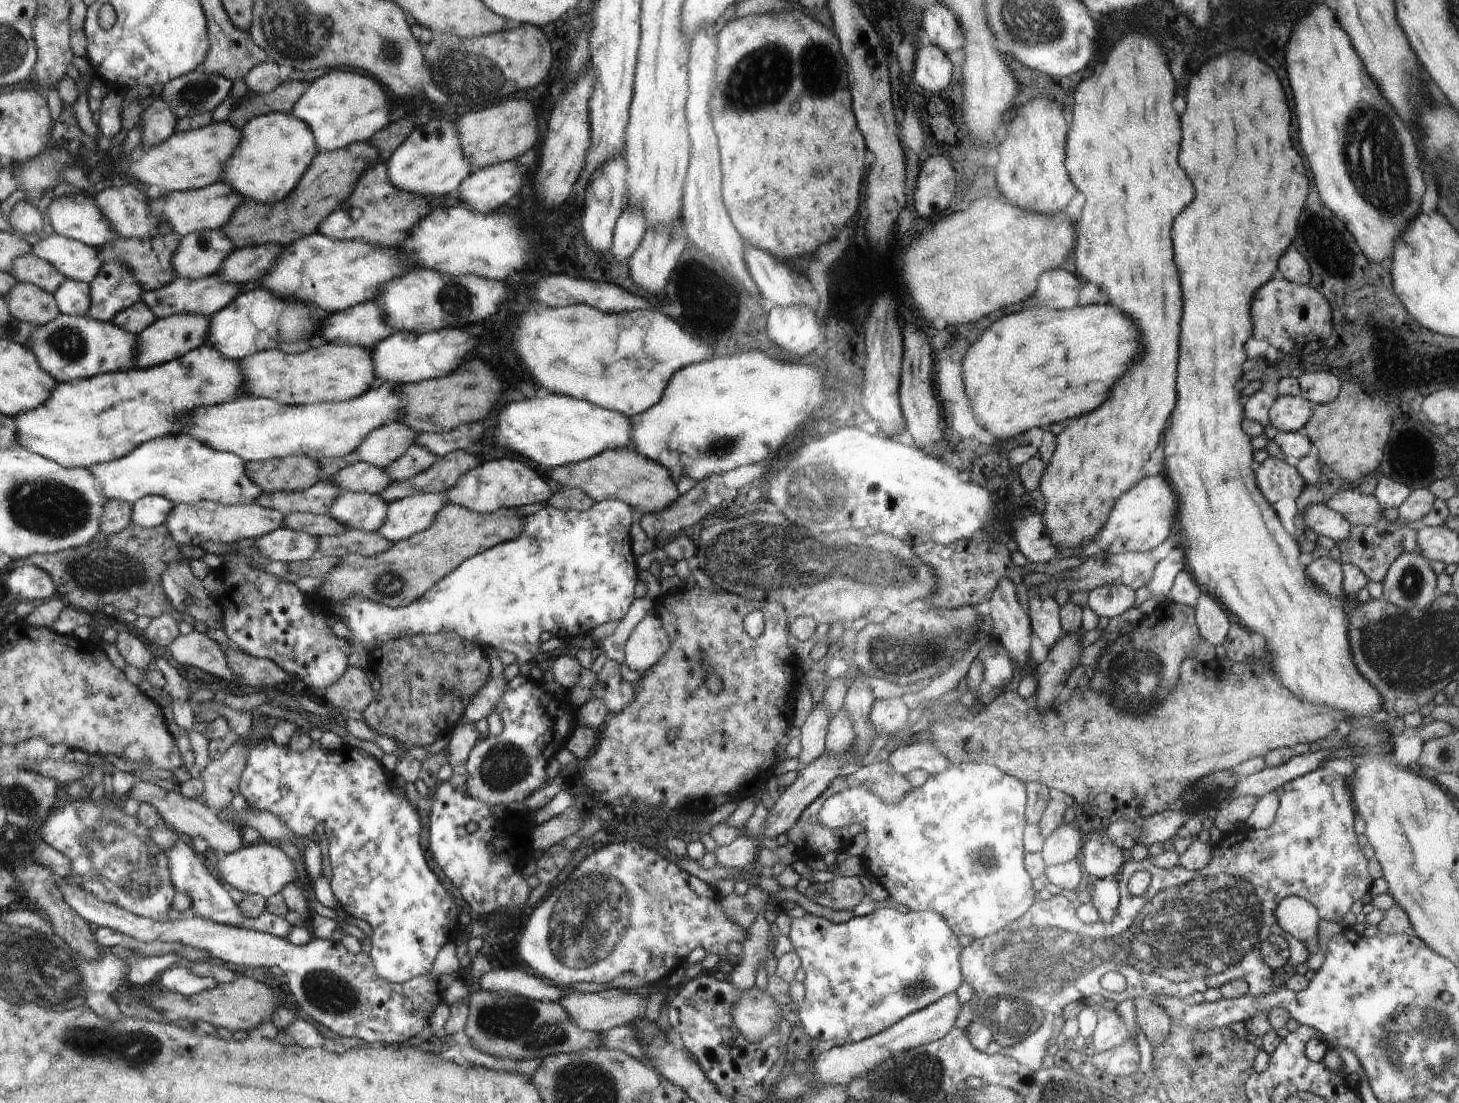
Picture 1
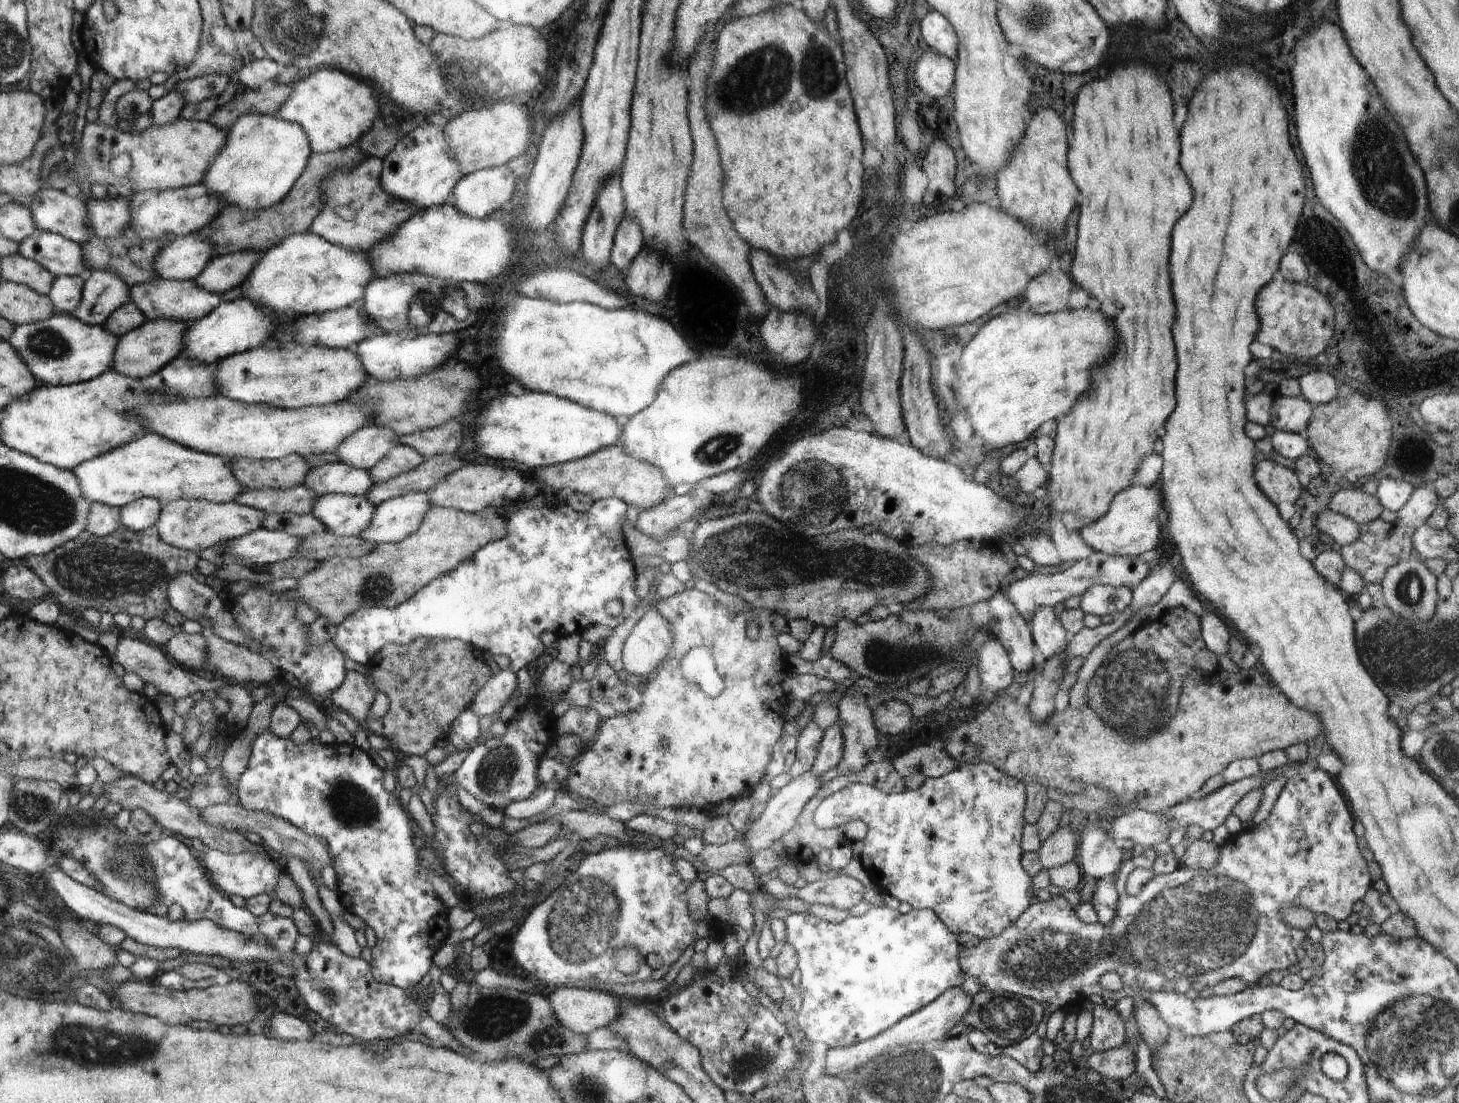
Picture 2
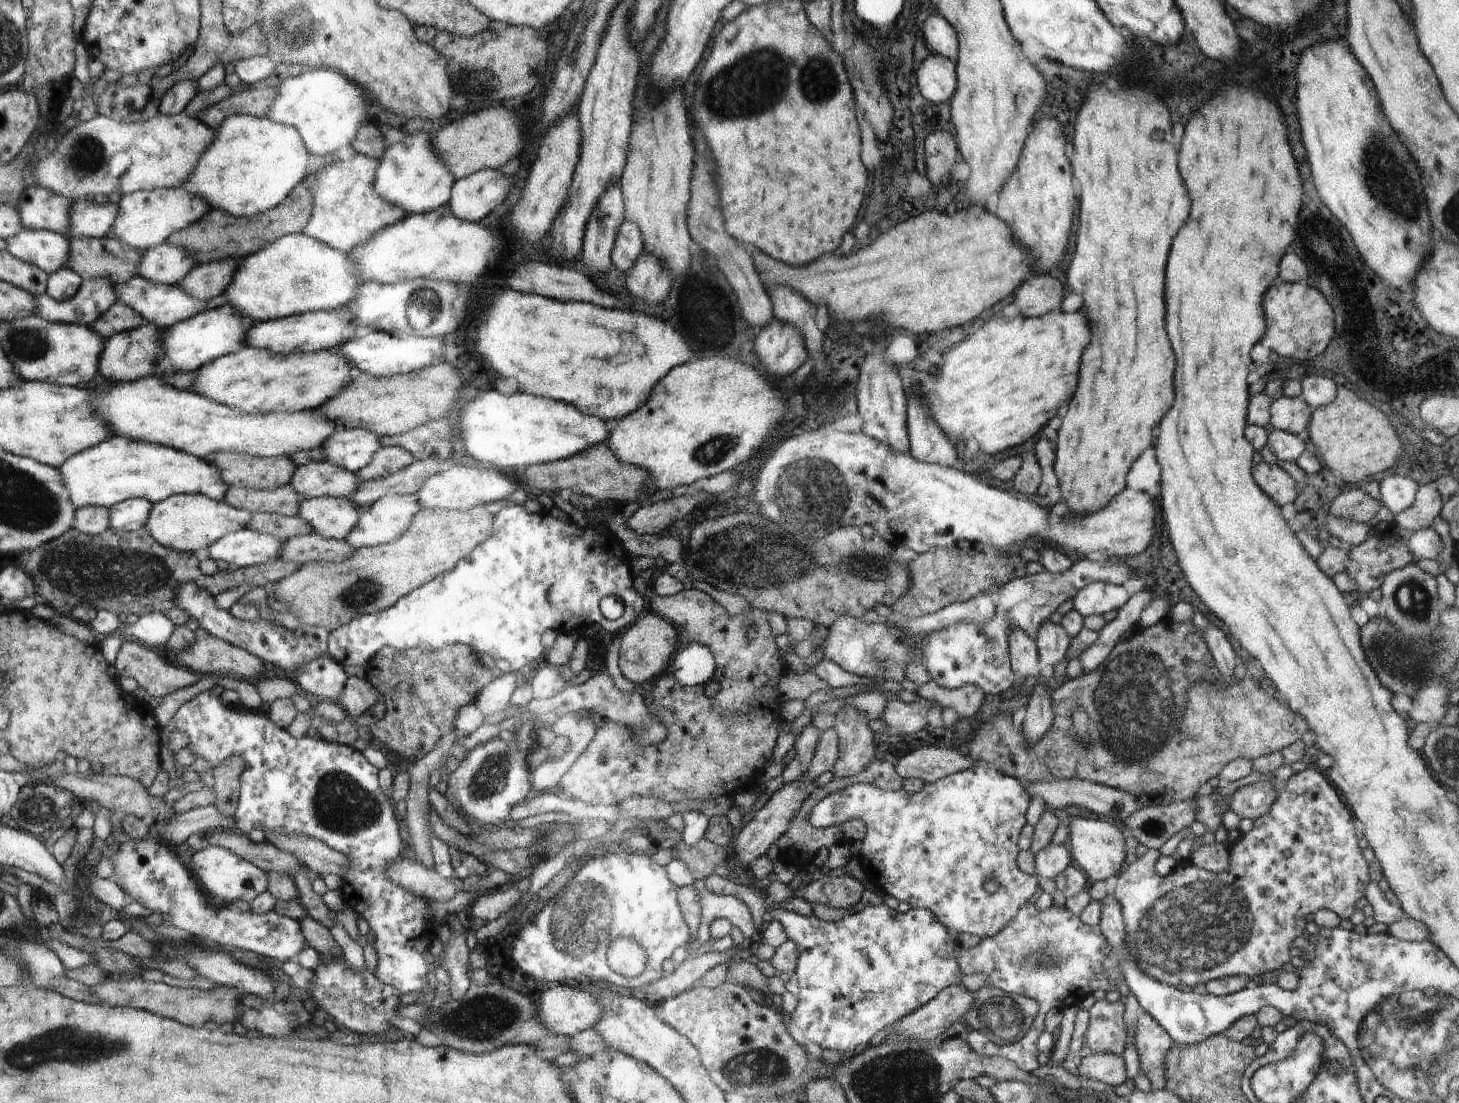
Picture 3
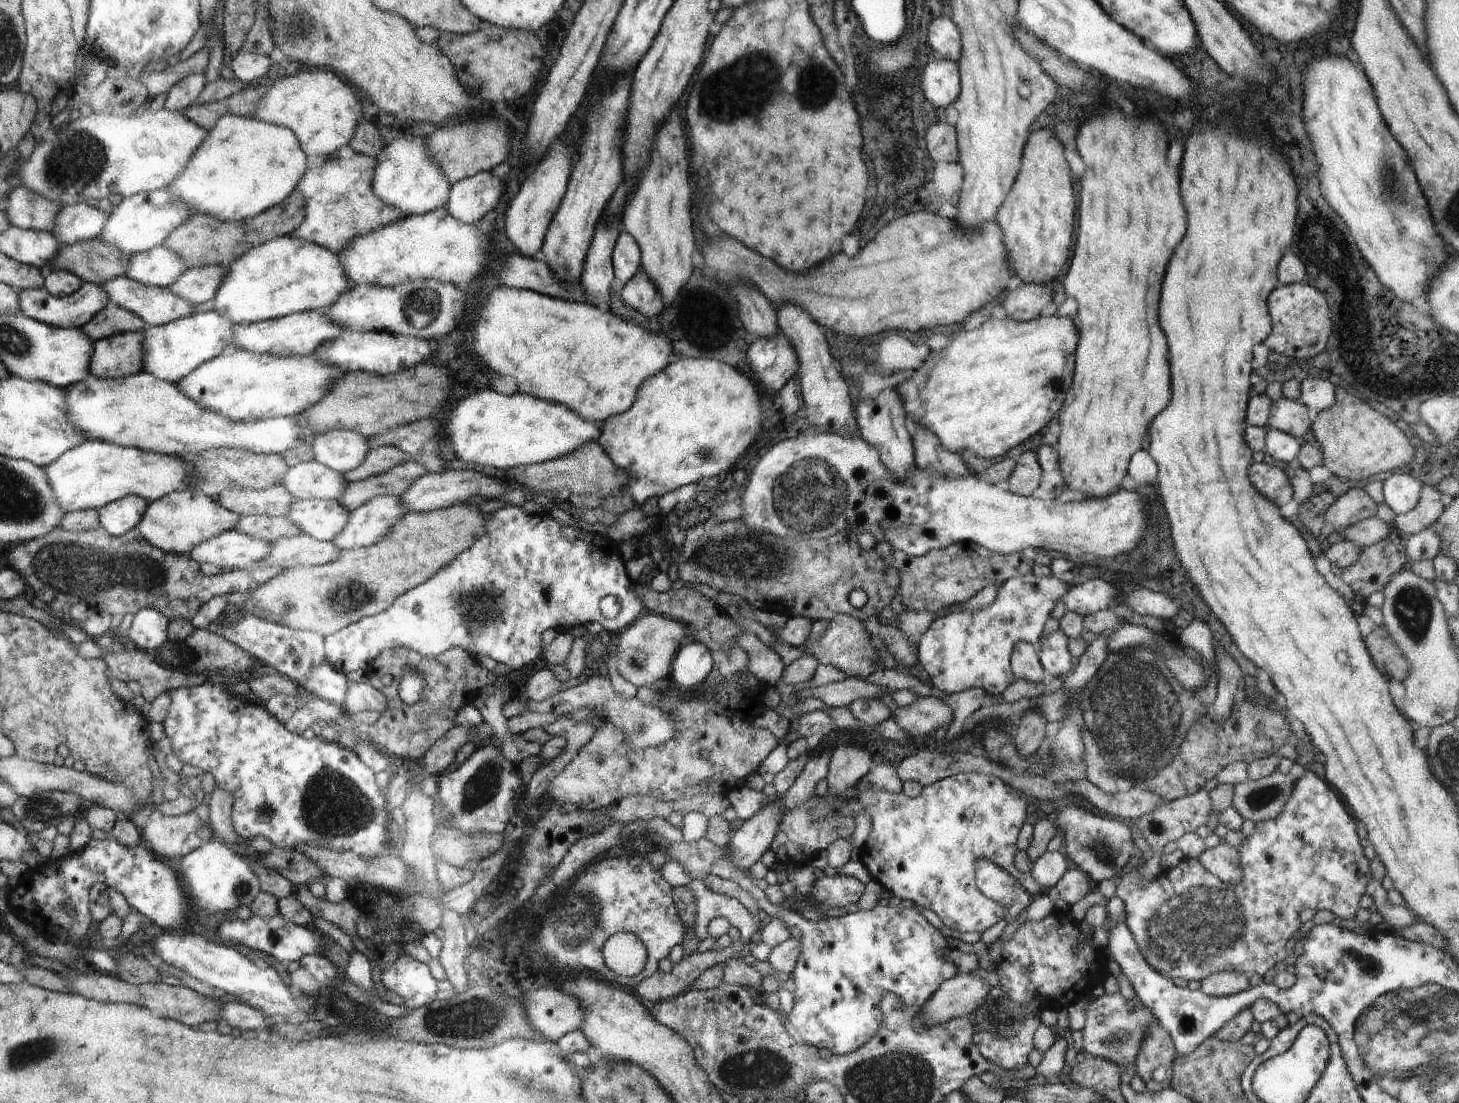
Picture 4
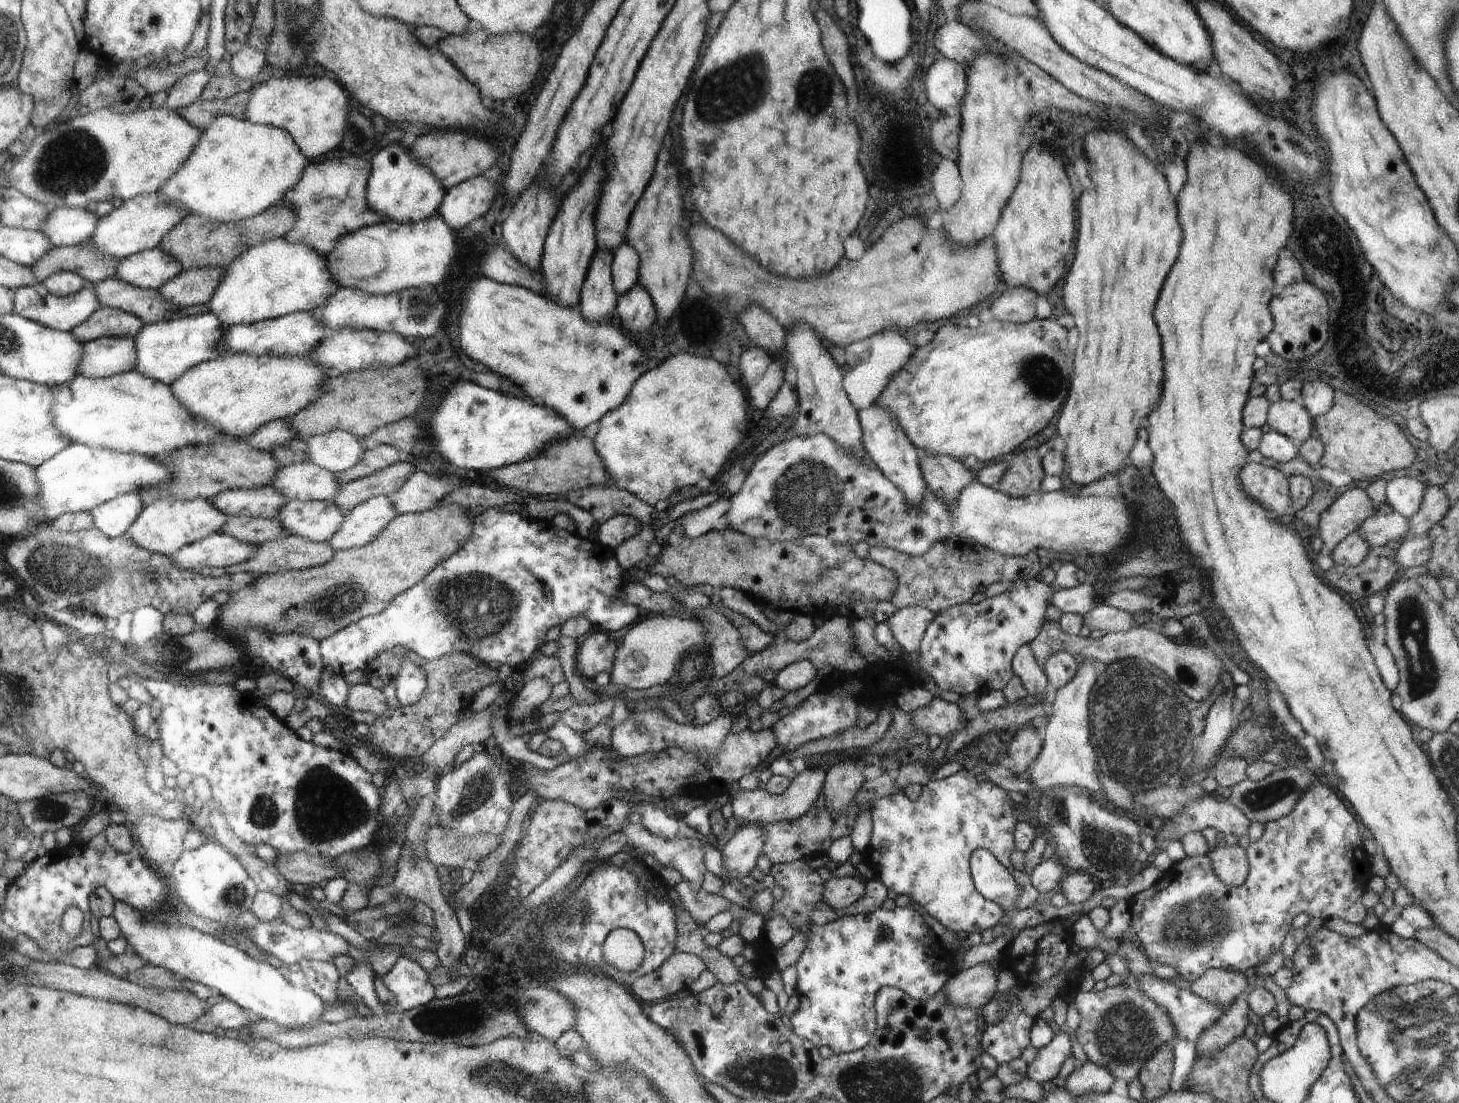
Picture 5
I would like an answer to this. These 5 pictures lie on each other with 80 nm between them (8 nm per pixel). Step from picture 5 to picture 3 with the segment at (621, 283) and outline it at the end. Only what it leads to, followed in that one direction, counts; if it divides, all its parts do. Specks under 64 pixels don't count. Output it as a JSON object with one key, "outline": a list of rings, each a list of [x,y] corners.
{"outline":[[[625,219],[619,230],[611,260],[619,271],[627,274],[639,262],[640,254],[643,254],[643,240],[640,238],[638,226]]]}

